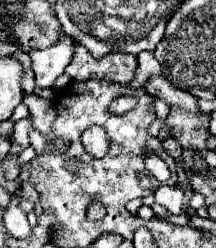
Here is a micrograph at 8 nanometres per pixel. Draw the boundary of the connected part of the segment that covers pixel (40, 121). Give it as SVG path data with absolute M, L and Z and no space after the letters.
M25 94L23 102L29 106L29 112L31 112L31 118L33 118L33 126L43 134L47 136L49 130L51 130L51 122L55 120L55 110L53 110L53 104L45 98L39 98L35 94Z

